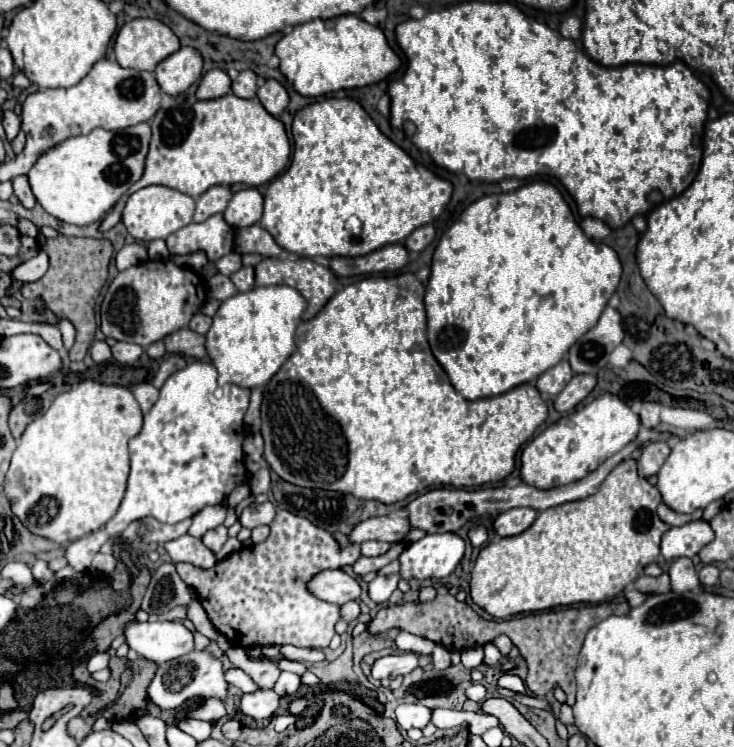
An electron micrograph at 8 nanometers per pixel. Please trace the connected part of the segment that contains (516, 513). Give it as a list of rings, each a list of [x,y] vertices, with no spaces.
[[[511,508],[495,520],[493,528],[499,536],[517,536],[523,530],[527,530],[535,518],[537,518],[537,510],[533,508]]]

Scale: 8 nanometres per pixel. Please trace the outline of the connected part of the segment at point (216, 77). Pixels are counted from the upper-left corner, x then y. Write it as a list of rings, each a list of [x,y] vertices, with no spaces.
[[[215,68],[201,78],[199,88],[197,88],[197,98],[199,100],[213,100],[213,98],[221,98],[229,92],[231,92],[231,80],[229,80],[227,72]]]

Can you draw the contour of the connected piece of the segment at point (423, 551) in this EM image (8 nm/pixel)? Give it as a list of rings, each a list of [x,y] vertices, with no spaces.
[[[427,534],[399,556],[401,578],[445,578],[463,560],[463,554],[465,540],[457,534]]]

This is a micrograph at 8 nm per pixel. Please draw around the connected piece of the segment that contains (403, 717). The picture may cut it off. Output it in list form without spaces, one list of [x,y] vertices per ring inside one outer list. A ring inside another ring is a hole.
[[[399,704],[395,714],[397,714],[397,724],[403,730],[425,728],[431,722],[431,708],[425,708],[421,704]]]

